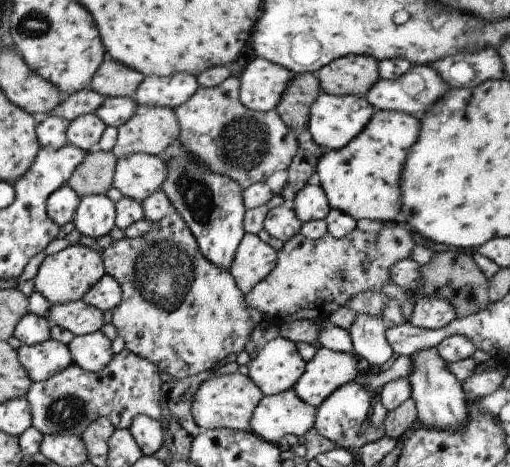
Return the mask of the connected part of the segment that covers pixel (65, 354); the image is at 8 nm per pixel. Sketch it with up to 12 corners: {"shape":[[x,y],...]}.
{"shape":[[51,338],[16,354],[31,382],[73,364],[67,345]]}

